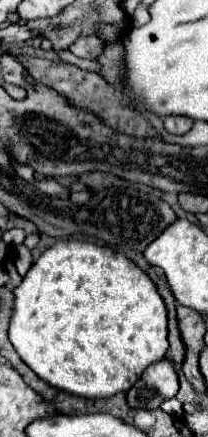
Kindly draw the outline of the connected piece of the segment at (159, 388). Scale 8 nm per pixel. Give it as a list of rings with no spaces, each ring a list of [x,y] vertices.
[[[161,360],[151,364],[135,386],[127,392],[127,402],[131,408],[155,410],[165,400],[173,398],[179,392],[179,380],[175,368],[169,360]]]

